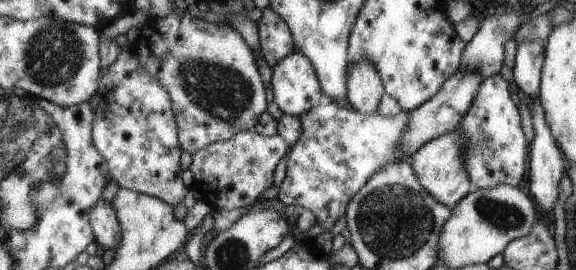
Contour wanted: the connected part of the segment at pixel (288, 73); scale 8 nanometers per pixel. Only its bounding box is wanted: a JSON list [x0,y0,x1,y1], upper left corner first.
[272,51,324,116]

